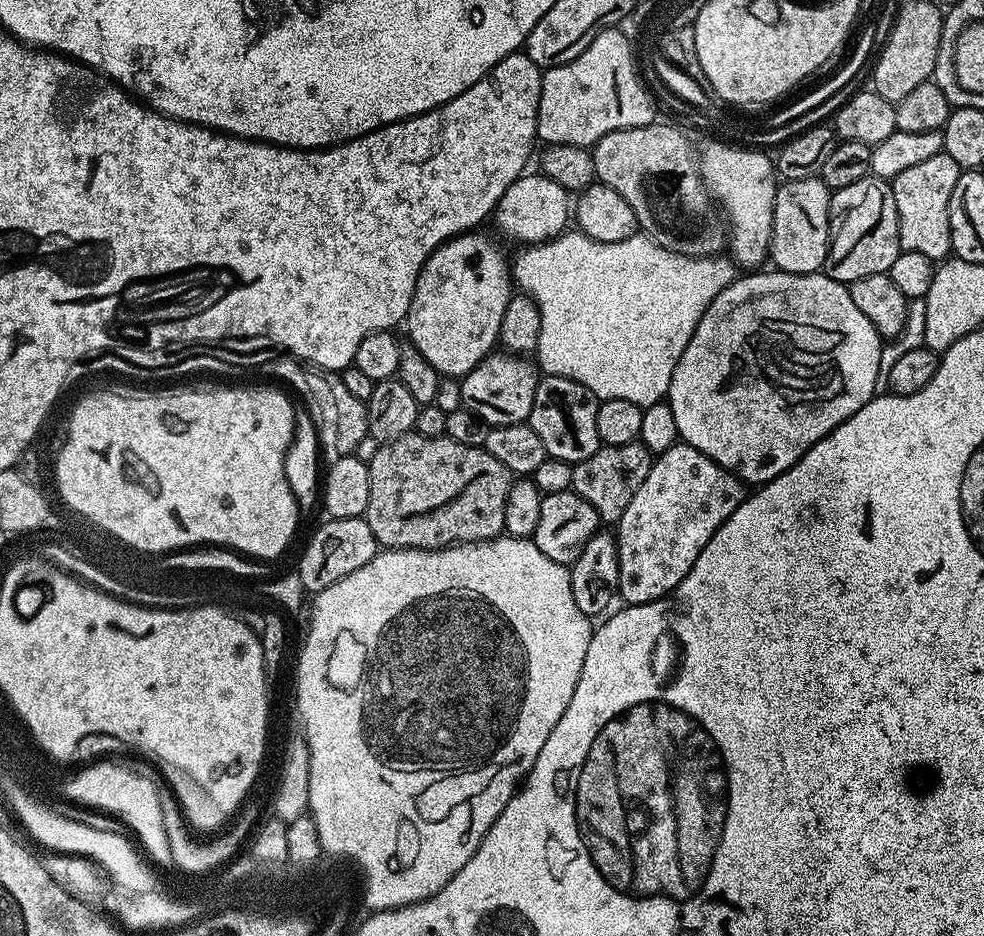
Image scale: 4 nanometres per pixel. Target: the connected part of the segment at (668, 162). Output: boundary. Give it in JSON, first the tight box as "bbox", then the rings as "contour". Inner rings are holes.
{"bbox":[591,123,729,257],"contour":[[[660,123],[623,128],[603,136],[591,149],[597,181],[626,198],[639,231],[658,246],[680,256],[714,257],[729,243],[729,225],[710,195],[693,145],[688,145],[675,123]]]}

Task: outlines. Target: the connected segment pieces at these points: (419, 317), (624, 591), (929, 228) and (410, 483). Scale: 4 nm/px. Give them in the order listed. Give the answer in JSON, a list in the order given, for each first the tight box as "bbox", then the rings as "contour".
[{"bbox":[406,234,514,378],"contour":[[[465,234],[463,236],[453,236],[451,240],[447,240],[441,248],[435,248],[430,254],[430,258],[424,264],[424,269],[418,274],[418,282],[414,290],[414,298],[410,302],[410,310],[408,311],[408,319],[406,321],[406,329],[408,328],[408,336],[411,347],[418,350],[418,354],[422,354],[422,358],[426,358],[426,362],[430,362],[430,366],[434,366],[434,370],[440,373],[444,378],[462,378],[470,370],[474,370],[474,366],[478,366],[485,358],[497,347],[500,339],[500,327],[502,326],[503,314],[506,306],[514,295],[514,280],[510,275],[509,267],[496,253],[495,248],[482,237],[476,236],[480,234]]]},{"bbox":[618,442,746,605],"contour":[[[678,442],[670,450],[659,453],[652,461],[646,482],[638,486],[638,494],[630,498],[626,514],[618,521],[618,547],[620,549],[619,599],[625,605],[645,604],[660,600],[675,590],[690,574],[690,566],[698,562],[698,554],[714,538],[714,534],[724,525],[726,518],[738,510],[746,495],[745,485],[732,472],[715,464],[706,454],[694,450],[694,446]]]},{"bbox":[890,152,962,262],"contour":[[[939,152],[934,158],[926,158],[919,166],[910,166],[890,182],[894,194],[894,206],[898,206],[898,234],[901,252],[926,254],[934,262],[940,262],[952,252],[950,238],[950,194],[958,183],[962,169],[954,158]]]},{"bbox":[363,430,514,550],"contour":[[[413,430],[407,436],[403,436],[394,442],[382,444],[373,460],[368,462],[367,465],[368,477],[370,478],[370,498],[368,499],[363,519],[368,521],[377,545],[383,546],[385,549],[424,548],[427,550],[437,550],[450,548],[456,544],[479,544],[484,540],[494,540],[504,532],[507,498],[512,490],[514,476],[513,473],[506,470],[506,466],[502,466],[502,462],[498,462],[498,458],[494,458],[494,454],[490,454],[482,446],[478,448],[466,446],[462,442],[452,440],[447,434],[438,438],[426,438],[425,436],[419,436]]]}]

